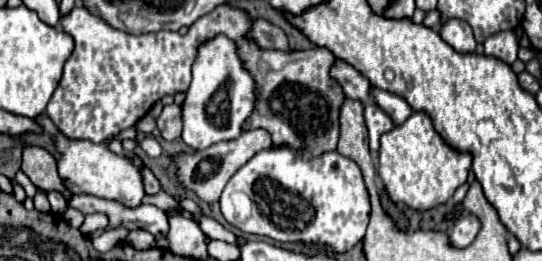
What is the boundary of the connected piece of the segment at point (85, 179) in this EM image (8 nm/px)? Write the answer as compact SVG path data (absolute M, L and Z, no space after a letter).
M41 114L37 120L41 120L41 126L53 138L53 144L59 152L57 172L59 172L63 186L69 192L117 200L117 202L131 206L131 208L141 204L141 198L145 196L145 190L141 184L141 172L137 172L137 168L133 168L133 164L129 162L127 156L117 156L109 150L108 145L112 138L106 140L105 144L93 144L91 140L73 140L73 138L67 138L65 134L61 134L59 128L45 114Z

